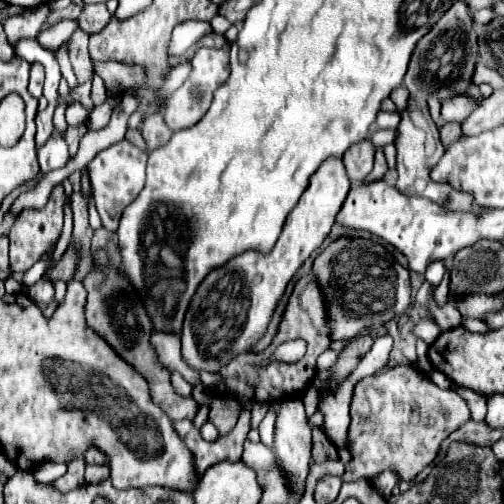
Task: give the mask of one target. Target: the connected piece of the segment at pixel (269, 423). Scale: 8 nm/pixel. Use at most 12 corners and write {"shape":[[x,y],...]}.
{"shape":[[271,409],[258,431],[264,445],[272,445],[277,413]]}

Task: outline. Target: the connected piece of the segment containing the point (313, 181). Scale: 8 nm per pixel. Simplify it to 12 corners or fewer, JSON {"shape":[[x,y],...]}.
{"shape":[[310,177],[268,255],[198,287],[182,357],[220,371],[266,333],[288,283],[328,237],[350,179]]}

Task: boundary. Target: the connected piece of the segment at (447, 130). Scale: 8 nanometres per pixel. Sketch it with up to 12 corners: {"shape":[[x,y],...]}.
{"shape":[[458,123],[440,127],[440,141],[448,147],[462,137]]}

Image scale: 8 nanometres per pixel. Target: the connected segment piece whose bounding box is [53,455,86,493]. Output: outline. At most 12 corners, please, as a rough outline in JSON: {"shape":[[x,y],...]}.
{"shape":[[84,455],[68,463],[53,485],[67,493],[85,483]]}

